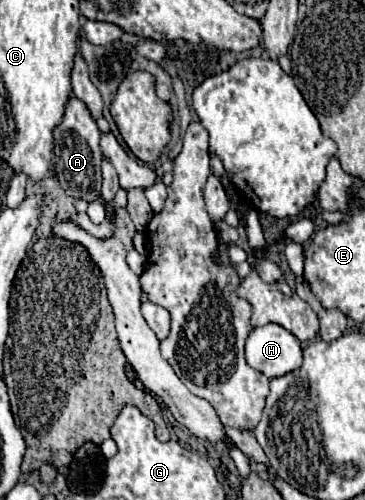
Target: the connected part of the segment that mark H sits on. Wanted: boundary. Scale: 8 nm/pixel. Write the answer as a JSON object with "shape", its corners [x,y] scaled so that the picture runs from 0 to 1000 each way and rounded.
{"shape":[[[762,648],[696,656],[674,680],[674,724],[734,756],[795,748],[827,732],[827,688]]]}

